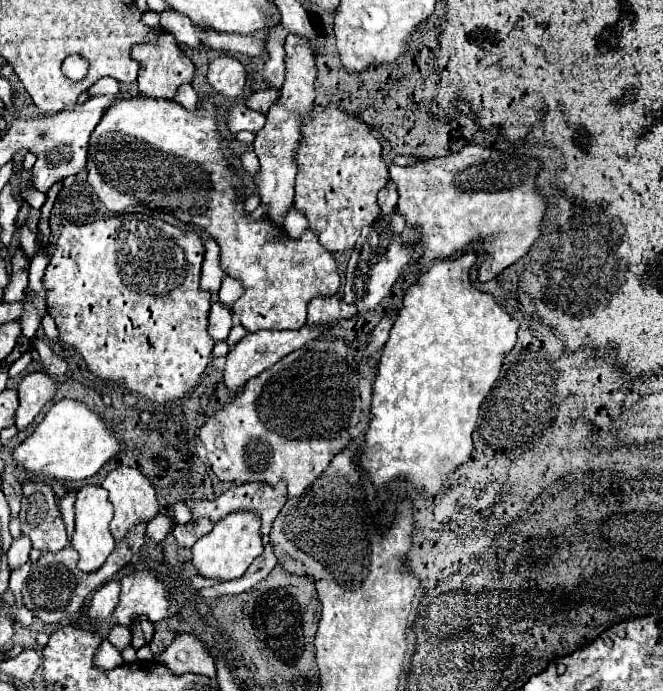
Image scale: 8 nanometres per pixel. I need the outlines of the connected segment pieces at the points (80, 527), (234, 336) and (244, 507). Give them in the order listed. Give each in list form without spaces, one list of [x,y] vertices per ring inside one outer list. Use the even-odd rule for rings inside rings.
[[[82,486],[76,494],[76,532],[72,536],[72,546],[80,554],[78,568],[82,572],[96,572],[106,558],[114,552],[116,542],[110,534],[110,520],[112,520],[112,504],[108,500],[108,492],[102,486]]]
[[[236,320],[236,322],[234,322],[234,326],[232,326],[232,332],[230,332],[228,340],[226,340],[226,344],[228,344],[230,348],[234,348],[234,346],[236,346],[236,344],[246,336],[246,334],[248,334],[248,332],[246,332],[246,330],[240,326],[240,322]]]
[[[258,482],[234,486],[234,488],[226,490],[222,496],[218,496],[214,500],[184,500],[184,504],[188,504],[188,508],[192,512],[192,518],[190,518],[192,524],[196,524],[202,518],[208,518],[212,524],[216,524],[218,520],[222,520],[222,516],[228,516],[228,514],[234,514],[234,512],[254,512],[262,522],[260,534],[270,534],[272,522],[278,516],[284,502],[286,502],[286,484],[278,484],[278,486],[272,488],[268,484],[258,484]]]

